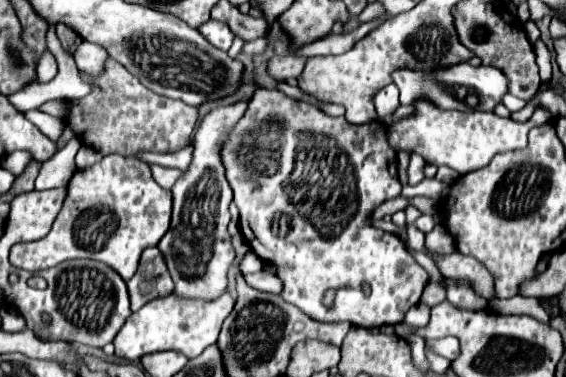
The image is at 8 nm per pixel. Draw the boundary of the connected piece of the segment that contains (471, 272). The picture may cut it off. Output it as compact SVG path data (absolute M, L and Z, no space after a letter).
M456 251L452 255L440 255L440 259L436 259L434 263L444 277L470 279L474 283L474 289L478 291L478 295L486 297L488 301L492 301L496 297L492 275L474 257L466 257Z

